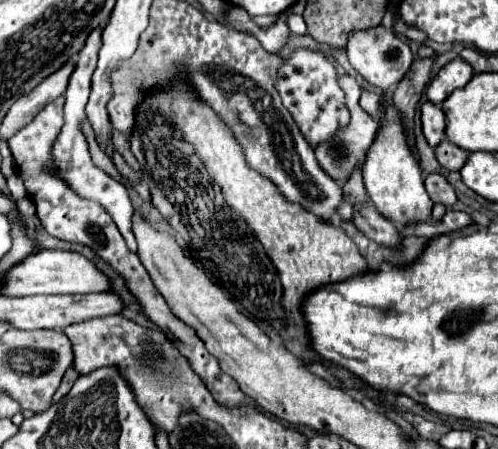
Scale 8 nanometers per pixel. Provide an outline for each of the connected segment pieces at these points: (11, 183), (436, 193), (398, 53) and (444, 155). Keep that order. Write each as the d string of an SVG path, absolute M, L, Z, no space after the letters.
M14 171L14 173L6 179L6 185L8 185L8 191L10 191L10 195L12 195L14 201L28 197L28 191L26 191L26 185L24 185L24 177L22 177L18 171Z
M438 173L428 175L424 185L426 185L426 191L428 191L428 195L430 195L430 199L434 203L442 203L446 207L452 207L458 201L456 191L452 189L452 185L442 175L438 175Z
M374 27L374 29L368 29L368 31L354 31L348 39L346 51L348 51L350 65L370 85L374 85L382 91L390 91L408 73L408 69L414 61L410 47L406 43L402 43L392 29L384 29L384 27Z
M444 139L438 147L436 147L436 159L442 167L446 167L448 171L460 171L462 165L468 159L468 153L456 145L452 145L448 139Z

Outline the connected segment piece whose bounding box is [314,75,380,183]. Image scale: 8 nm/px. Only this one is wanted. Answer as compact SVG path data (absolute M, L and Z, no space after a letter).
M342 75L338 77L338 83L340 87L344 89L344 95L346 95L346 107L350 111L350 121L346 127L342 127L340 131L334 133L332 139L324 141L324 143L318 143L314 153L316 153L316 159L318 159L318 165L322 167L322 171L326 175L330 175L334 181L338 183L346 183L352 173L356 169L362 171L364 167L364 161L366 161L366 153L368 149L372 147L372 143L376 141L376 135L378 135L378 129L380 129L380 121L372 119L362 107L360 107L360 95L362 95L362 87L358 85L358 81L350 75Z

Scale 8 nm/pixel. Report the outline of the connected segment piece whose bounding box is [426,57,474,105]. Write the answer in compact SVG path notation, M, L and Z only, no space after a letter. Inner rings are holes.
M456 57L436 73L436 77L430 81L430 85L426 89L426 97L432 103L440 105L452 91L464 87L472 79L472 75L474 75L472 67L468 67L468 63L464 63L464 59Z

